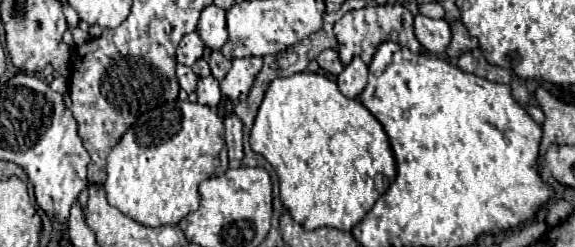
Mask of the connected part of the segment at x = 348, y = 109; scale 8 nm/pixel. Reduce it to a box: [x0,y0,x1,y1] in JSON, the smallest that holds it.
[249,71,395,231]

